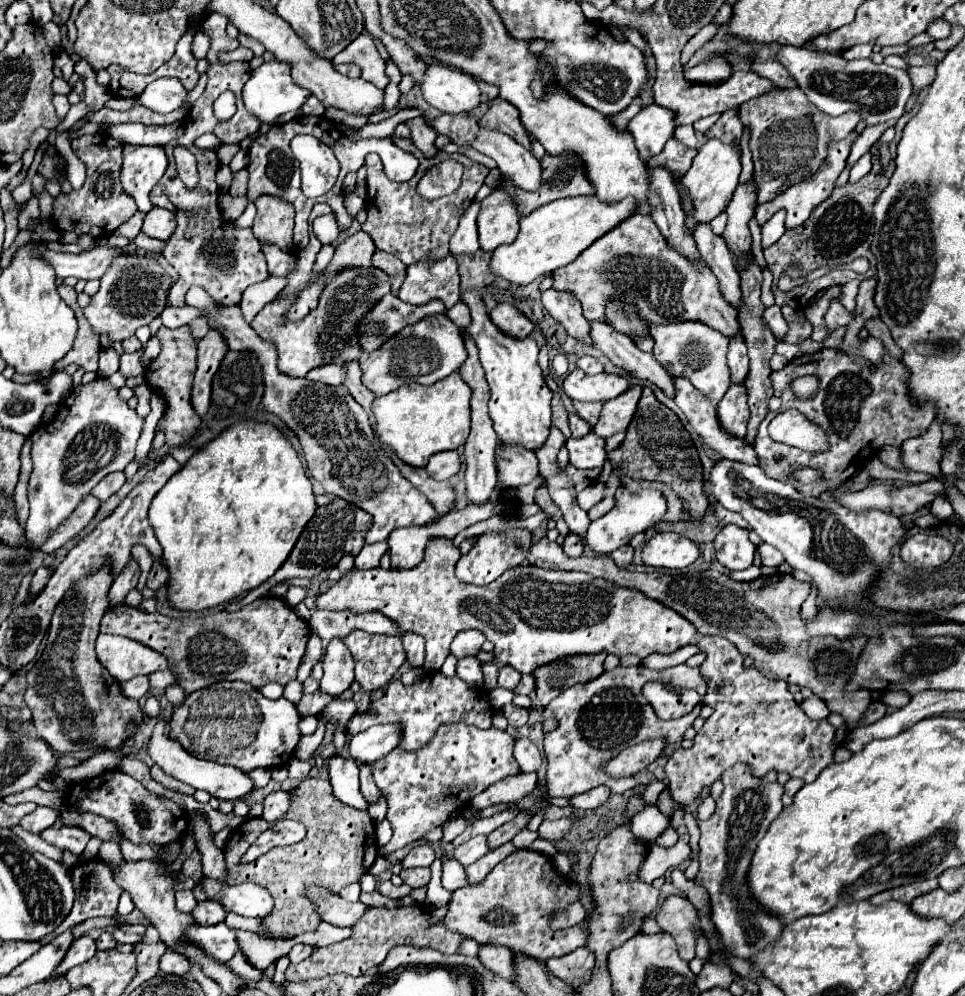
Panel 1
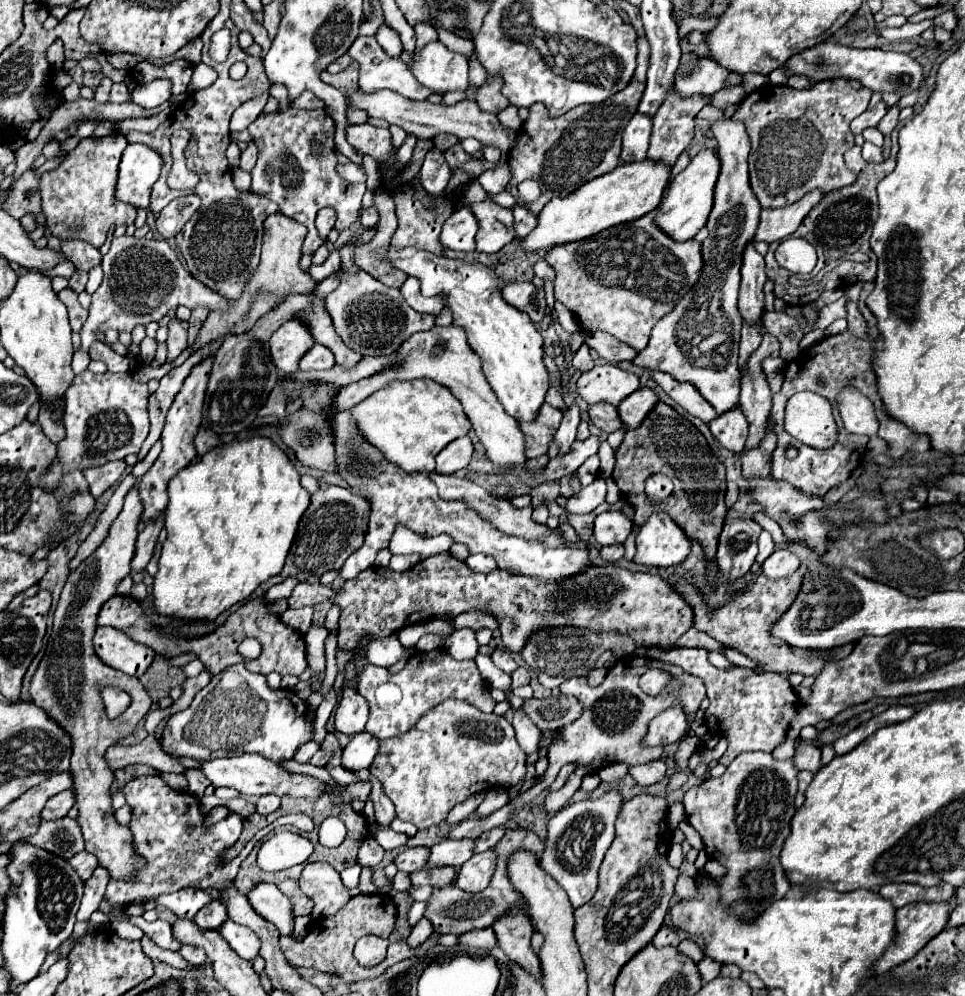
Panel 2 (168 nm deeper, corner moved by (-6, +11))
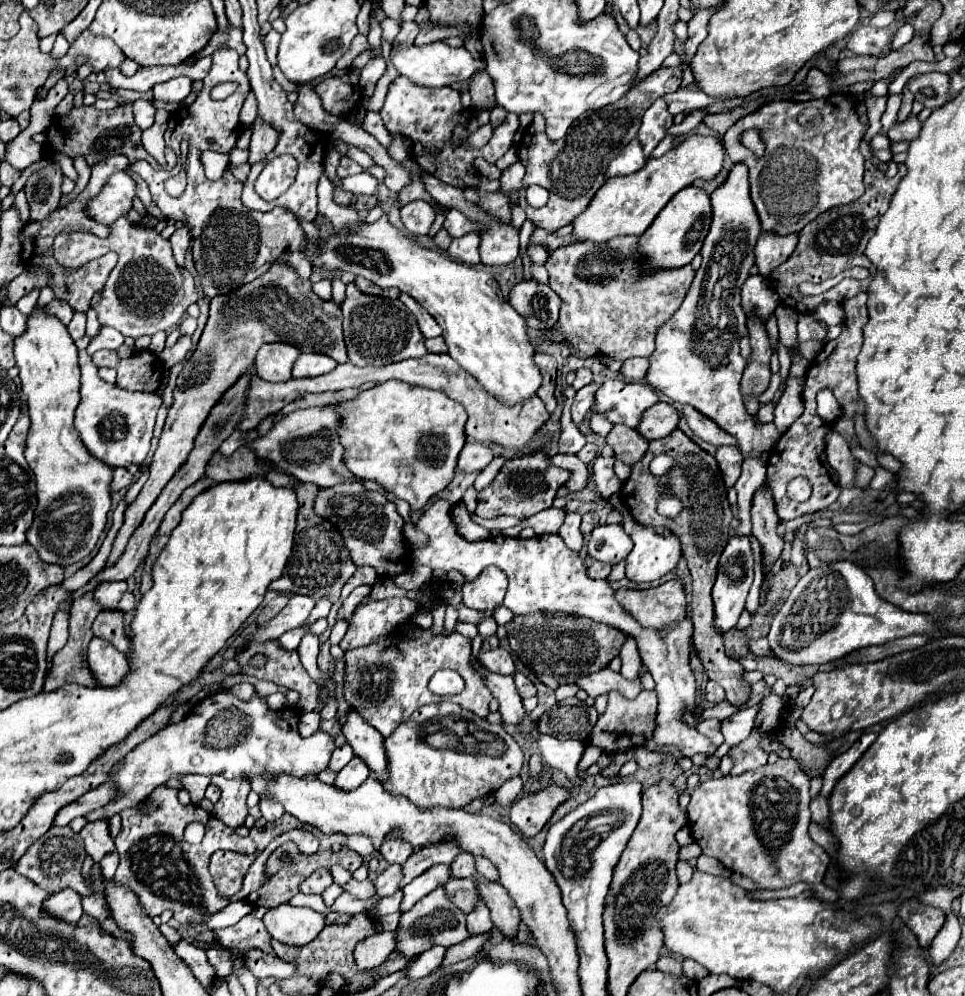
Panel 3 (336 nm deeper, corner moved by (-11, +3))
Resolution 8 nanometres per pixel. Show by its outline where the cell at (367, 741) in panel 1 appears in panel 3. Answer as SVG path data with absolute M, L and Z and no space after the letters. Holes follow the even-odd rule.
M353 757L351 763L345 765L345 767L339 771L339 775L337 775L337 779L335 779L335 787L341 789L341 791L353 791L353 789L357 789L367 777L369 777L367 765L365 765L359 757Z

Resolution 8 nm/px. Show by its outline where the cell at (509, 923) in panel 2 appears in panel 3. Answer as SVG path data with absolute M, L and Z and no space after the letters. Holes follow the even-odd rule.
M475 877L475 887L479 891L479 897L485 901L485 905L491 911L493 925L501 929L505 935L511 935L517 931L521 917L519 909L515 907L515 901L509 897L507 889L501 883L489 881L485 877Z

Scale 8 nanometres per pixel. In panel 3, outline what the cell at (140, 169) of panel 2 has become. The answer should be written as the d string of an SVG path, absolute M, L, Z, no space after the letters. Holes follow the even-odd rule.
M113 173L103 189L87 201L87 213L93 221L101 225L111 225L121 213L131 209L131 201L135 197L135 181L125 173Z

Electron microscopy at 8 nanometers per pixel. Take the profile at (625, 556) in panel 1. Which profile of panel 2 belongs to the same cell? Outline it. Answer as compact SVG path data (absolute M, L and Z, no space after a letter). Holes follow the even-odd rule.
M616 543L616 545L612 545L612 547L602 547L602 549L600 549L600 555L602 555L602 559L606 559L606 561L618 561L618 559L624 557L624 545L622 545L622 543Z

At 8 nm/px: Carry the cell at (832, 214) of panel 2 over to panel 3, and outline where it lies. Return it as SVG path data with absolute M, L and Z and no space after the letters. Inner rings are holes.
M871 161L865 163L865 193L859 197L855 203L831 209L829 213L823 213L817 217L817 221L805 225L799 231L799 243L793 255L773 271L773 281L775 289L783 295L783 301L787 297L801 299L803 295L799 293L799 283L811 281L811 283L821 283L829 277L839 275L841 271L849 267L865 267L869 269L871 275L875 275L873 263L865 255L865 245L869 243L871 235L875 233L875 227L879 223L879 217L887 211L889 201L893 193L897 191L897 183L905 177L905 165L899 165L899 173L893 179L887 179Z

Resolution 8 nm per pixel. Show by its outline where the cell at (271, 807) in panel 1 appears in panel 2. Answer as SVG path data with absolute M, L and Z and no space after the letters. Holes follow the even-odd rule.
M264 795L260 797L260 801L256 803L256 811L262 815L270 815L280 807L280 797L278 795Z

